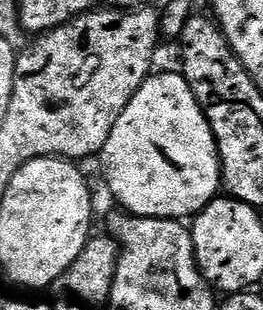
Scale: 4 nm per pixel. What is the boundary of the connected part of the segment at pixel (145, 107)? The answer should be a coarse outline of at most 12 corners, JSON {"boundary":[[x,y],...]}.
{"boundary":[[183,72],[146,78],[104,144],[131,216],[192,219],[221,192]]}

